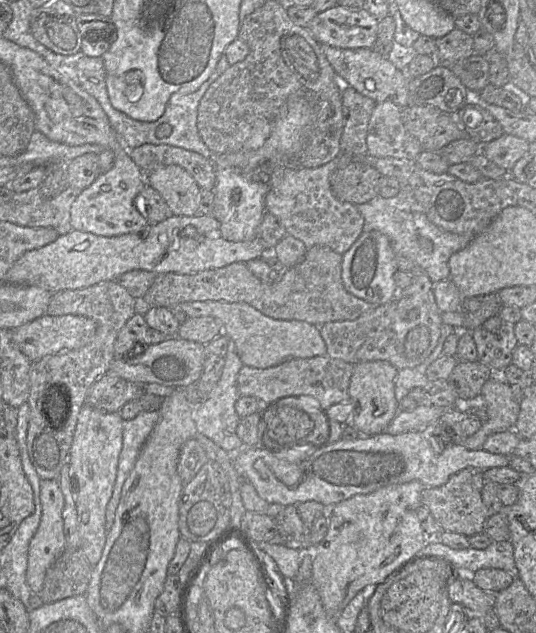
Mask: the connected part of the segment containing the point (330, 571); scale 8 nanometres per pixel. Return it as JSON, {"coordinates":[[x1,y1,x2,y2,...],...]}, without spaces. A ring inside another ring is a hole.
{"coordinates":[[418,481,392,484,371,493,355,495,329,508,329,526,323,540,313,548,311,584,318,592,327,615,339,617,355,595,370,584,382,581,402,562,415,557,428,542,417,516,421,493,426,487]]}

